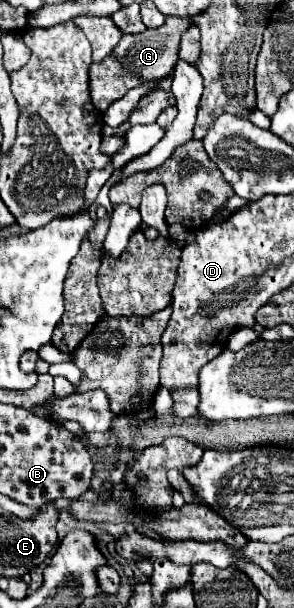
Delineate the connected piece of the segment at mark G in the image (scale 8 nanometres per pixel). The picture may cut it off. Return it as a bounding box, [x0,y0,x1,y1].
[89,17,193,111]

